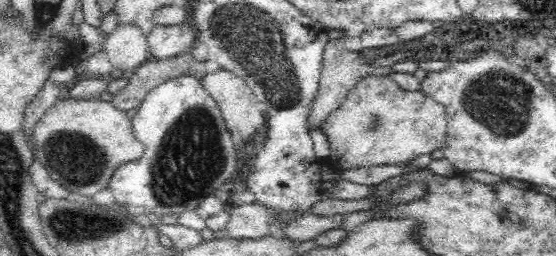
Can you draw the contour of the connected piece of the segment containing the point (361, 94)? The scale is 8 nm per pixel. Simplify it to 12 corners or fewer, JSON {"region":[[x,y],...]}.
{"region":[[360,76],[320,129],[338,173],[442,149],[443,106]]}

